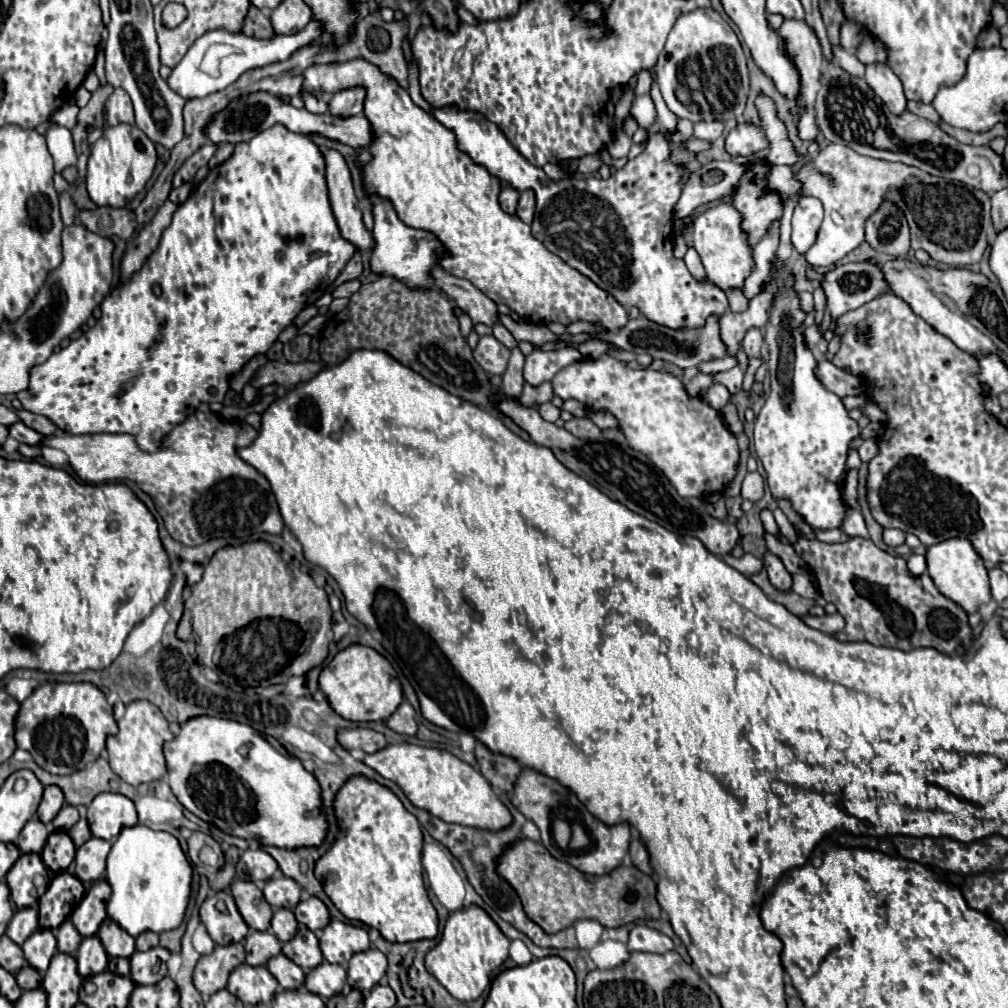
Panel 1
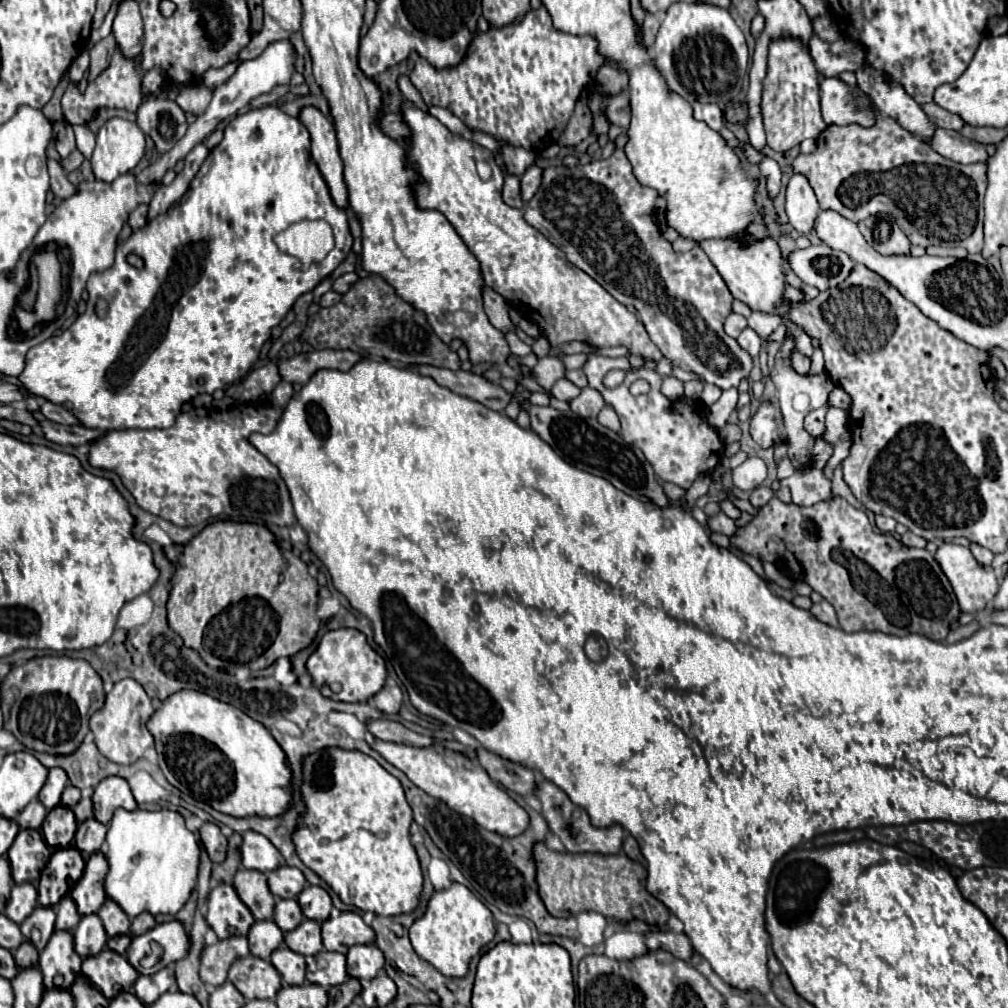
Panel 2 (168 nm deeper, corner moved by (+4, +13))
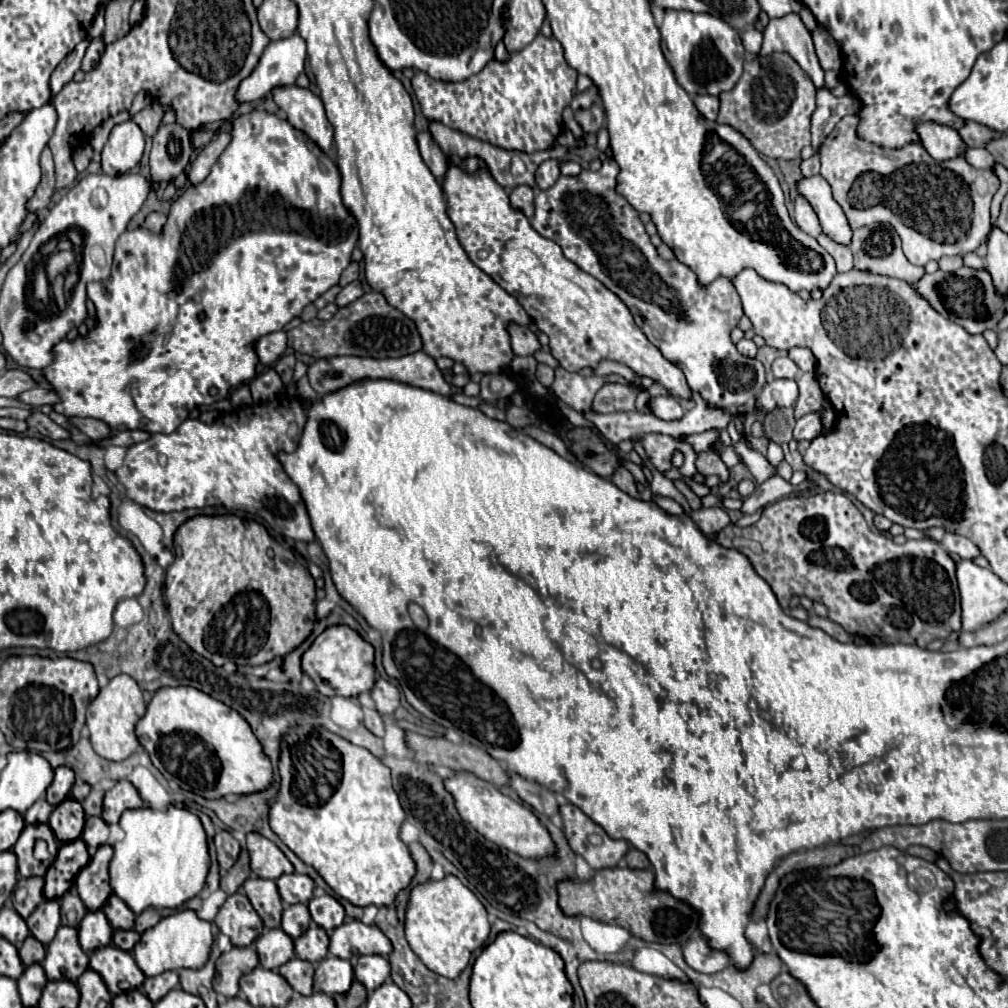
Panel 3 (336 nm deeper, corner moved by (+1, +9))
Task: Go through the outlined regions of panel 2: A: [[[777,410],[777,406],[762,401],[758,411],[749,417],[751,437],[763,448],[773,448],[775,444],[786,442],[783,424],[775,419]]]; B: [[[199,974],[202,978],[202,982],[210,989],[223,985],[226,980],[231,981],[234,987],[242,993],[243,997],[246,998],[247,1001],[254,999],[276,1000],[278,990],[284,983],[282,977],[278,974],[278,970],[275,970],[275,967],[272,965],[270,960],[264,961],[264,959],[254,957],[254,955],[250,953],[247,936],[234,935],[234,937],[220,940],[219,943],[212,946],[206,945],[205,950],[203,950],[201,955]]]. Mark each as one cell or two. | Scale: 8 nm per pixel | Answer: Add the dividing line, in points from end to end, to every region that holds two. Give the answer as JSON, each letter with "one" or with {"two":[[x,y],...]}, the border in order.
{"A":"one","B":{"two":[[251,954],[239,956],[229,966],[228,979]]}}

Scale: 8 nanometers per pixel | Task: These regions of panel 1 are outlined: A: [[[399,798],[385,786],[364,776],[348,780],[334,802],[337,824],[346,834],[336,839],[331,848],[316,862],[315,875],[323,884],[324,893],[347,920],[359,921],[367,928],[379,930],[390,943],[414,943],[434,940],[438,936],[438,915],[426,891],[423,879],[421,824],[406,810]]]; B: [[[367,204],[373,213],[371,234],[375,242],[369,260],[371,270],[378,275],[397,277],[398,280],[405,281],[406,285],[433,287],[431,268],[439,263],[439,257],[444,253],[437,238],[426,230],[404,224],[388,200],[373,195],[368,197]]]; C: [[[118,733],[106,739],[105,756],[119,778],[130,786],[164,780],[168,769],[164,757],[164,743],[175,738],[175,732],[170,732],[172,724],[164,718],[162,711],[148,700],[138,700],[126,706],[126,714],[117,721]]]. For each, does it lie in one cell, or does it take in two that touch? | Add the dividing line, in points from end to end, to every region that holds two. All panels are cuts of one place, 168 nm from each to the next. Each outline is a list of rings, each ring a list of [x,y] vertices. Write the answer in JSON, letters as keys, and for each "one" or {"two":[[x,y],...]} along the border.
{"A":"one","B":"one","C":"one"}

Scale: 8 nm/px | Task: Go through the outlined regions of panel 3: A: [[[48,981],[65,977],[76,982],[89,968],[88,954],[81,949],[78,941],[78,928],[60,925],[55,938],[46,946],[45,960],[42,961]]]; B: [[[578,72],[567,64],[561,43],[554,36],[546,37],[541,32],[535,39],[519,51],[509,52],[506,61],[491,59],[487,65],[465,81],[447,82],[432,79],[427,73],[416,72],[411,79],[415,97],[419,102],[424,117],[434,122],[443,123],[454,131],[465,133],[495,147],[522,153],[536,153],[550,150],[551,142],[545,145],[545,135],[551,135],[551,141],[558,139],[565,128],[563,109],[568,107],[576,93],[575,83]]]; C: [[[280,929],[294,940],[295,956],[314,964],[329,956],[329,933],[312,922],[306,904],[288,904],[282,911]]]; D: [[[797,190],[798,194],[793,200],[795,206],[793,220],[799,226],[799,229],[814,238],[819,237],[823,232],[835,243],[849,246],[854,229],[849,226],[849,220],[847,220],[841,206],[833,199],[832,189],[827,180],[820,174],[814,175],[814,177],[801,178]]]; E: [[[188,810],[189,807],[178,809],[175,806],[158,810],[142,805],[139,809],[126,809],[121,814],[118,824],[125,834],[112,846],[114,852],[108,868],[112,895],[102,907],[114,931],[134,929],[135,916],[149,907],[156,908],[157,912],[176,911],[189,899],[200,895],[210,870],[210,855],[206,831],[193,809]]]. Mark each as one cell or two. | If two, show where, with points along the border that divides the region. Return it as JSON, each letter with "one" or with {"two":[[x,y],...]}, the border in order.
{"A":"one","B":"one","C":{"two":[[312,922],[304,932],[294,940]]},"D":{"two":[[798,194],[810,204],[817,216],[822,231]]},"E":{"two":[[112,894],[115,894],[135,915]]}}

